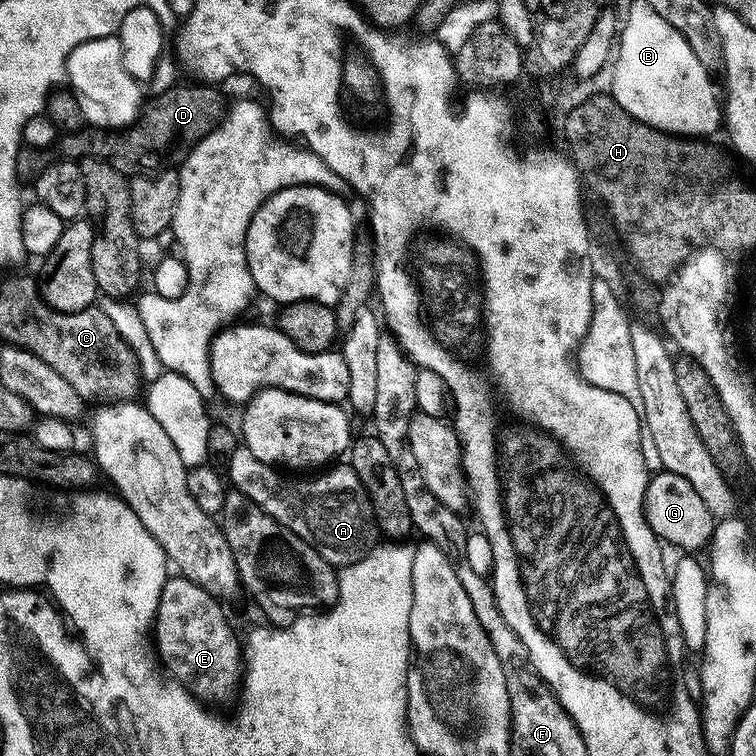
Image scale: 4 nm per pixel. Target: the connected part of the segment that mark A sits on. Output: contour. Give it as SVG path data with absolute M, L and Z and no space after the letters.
M237 446L234 454L230 454L226 472L233 486L250 503L257 504L260 512L270 514L273 522L298 534L298 538L318 550L327 564L343 566L366 558L377 548L379 540L376 539L381 539L382 533L368 491L362 486L358 474L354 474L347 463L340 463L319 474L309 475L312 476L309 480L295 480L292 477L295 475L277 470L273 465L254 458L248 448Z

